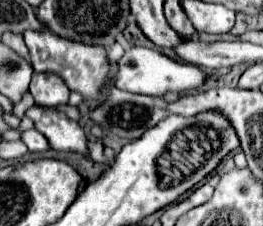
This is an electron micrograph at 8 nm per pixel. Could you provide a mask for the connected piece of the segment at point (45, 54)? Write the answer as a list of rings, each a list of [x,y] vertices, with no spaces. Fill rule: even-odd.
[[[25,30],[25,44],[29,48],[31,66],[35,72],[55,72],[59,74],[71,90],[77,90],[85,96],[85,100],[93,100],[99,94],[99,88],[103,86],[107,74],[109,74],[109,62],[107,62],[107,50],[101,46],[87,46],[77,44],[71,40],[65,40],[53,32],[45,30]]]

